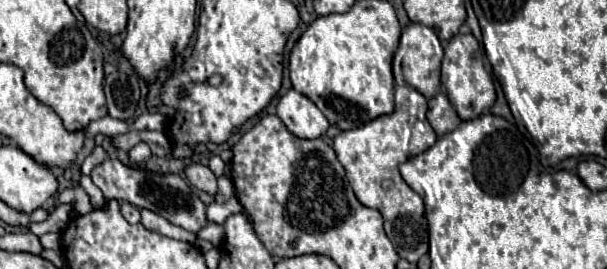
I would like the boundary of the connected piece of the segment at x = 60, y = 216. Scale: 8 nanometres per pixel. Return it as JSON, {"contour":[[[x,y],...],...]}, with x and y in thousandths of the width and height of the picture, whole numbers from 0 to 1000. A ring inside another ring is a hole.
{"contour":[[[99,762],[92,784],[86,784],[86,792],[79,799],[76,822],[56,829],[56,836],[49,836],[46,851],[49,851],[56,874],[72,874],[72,866],[82,866],[82,859],[102,866],[102,859],[112,844],[112,829],[115,829],[115,814],[112,814],[112,784],[115,784],[115,777],[119,777],[115,762]]]}

